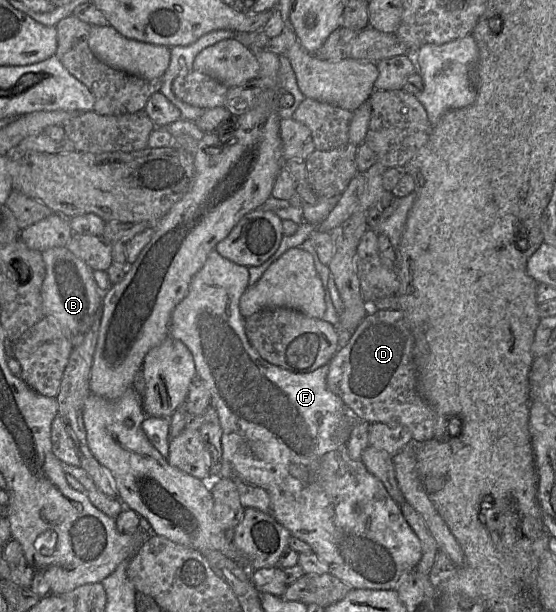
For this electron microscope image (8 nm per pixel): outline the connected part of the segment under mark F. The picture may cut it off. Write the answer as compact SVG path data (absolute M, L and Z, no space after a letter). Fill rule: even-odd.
M216 250L208 255L203 267L193 277L188 294L174 308L170 325L170 336L184 343L193 355L197 376L200 377L211 395L211 406L215 408L222 428L222 461L220 477L234 482L239 493L243 508L255 508L276 520L291 536L307 543L312 552L324 561L329 568L328 573L334 575L353 589L394 590L401 576L411 569L415 569L422 557L422 546L419 538L405 520L400 506L388 494L383 483L370 473L361 460L353 460L348 454L346 444L337 443L337 426L342 418L350 413L343 401L331 392L326 383L329 364L323 365L308 373L295 373L273 365L263 359L250 343L246 330L245 318L241 315L239 302L241 296L249 287L249 268L238 265L224 257Z

